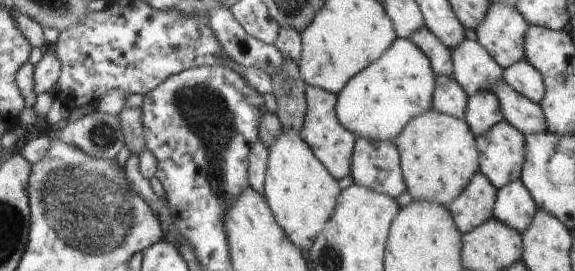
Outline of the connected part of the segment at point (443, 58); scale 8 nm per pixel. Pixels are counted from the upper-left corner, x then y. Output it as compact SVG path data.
M425 25L410 38L430 60L434 73L439 77L453 77L450 51Z

